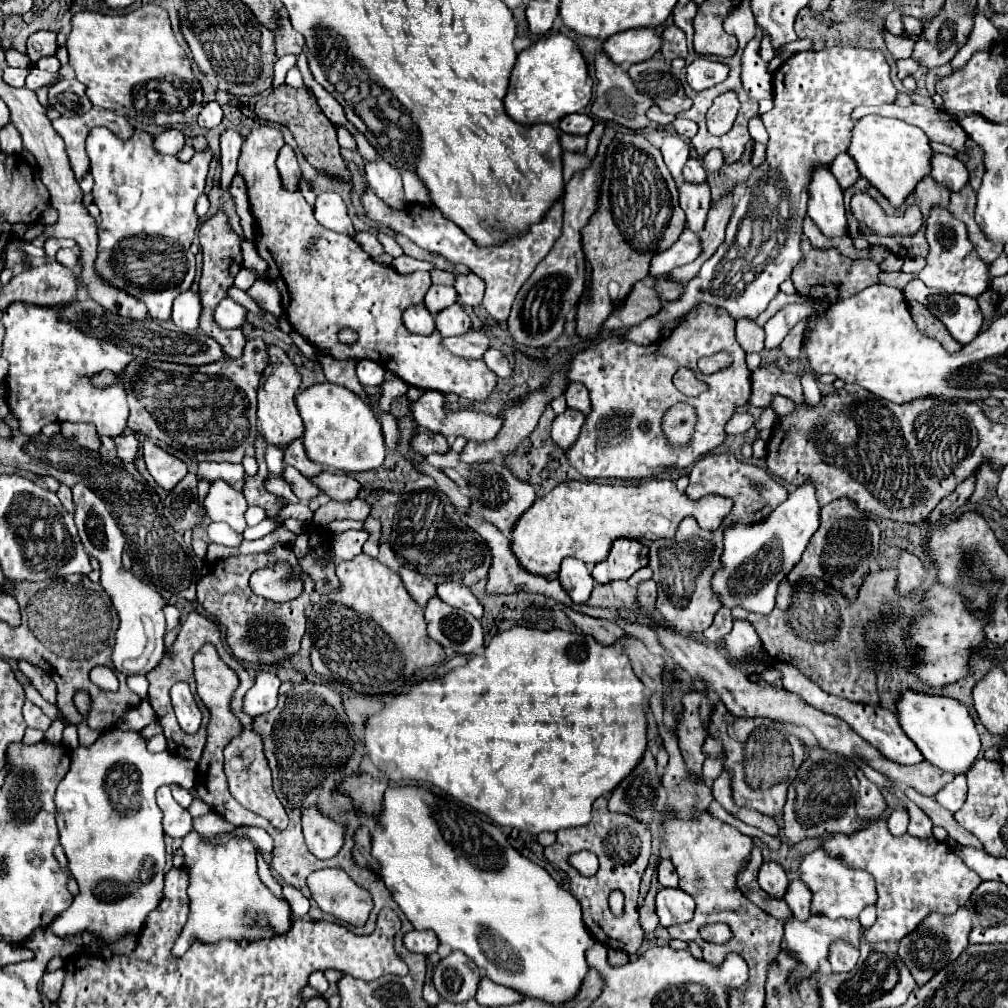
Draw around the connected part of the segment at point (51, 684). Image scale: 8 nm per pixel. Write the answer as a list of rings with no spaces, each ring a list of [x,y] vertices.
[[[23,659],[19,661],[19,669],[21,669],[21,673],[33,683],[33,687],[35,687],[49,703],[55,703],[55,701],[57,701],[57,685],[55,685],[55,681],[53,681],[43,669],[39,669],[39,667],[23,661]]]

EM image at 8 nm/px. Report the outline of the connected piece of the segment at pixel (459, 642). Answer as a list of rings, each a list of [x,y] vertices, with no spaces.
[[[439,597],[427,603],[425,619],[429,637],[445,649],[449,659],[455,655],[473,655],[483,647],[481,623],[473,615],[443,603]]]

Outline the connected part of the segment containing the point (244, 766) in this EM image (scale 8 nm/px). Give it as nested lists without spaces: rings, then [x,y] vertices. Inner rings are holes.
[[[245,669],[239,675],[239,689],[233,693],[233,699],[231,699],[231,711],[240,720],[241,725],[243,725],[243,731],[241,731],[241,735],[233,737],[231,743],[225,747],[225,773],[227,773],[227,779],[229,779],[229,791],[231,791],[231,795],[233,795],[233,799],[237,803],[241,803],[249,811],[253,811],[253,813],[269,819],[273,823],[273,827],[285,829],[289,817],[287,817],[281,801],[277,799],[277,795],[273,791],[273,785],[271,785],[271,769],[269,769],[267,759],[263,755],[263,741],[253,731],[253,719],[243,712],[243,699],[245,693],[251,689],[253,681],[255,681],[255,673]]]

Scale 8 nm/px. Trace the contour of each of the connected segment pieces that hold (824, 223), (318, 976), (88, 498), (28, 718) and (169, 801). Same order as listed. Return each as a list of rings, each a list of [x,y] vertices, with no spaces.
[[[817,167],[811,181],[809,217],[817,223],[823,235],[843,237],[847,235],[847,217],[843,207],[843,189],[835,183],[829,167]]]
[[[315,971],[311,974],[309,976],[308,984],[309,986],[317,989],[319,993],[325,993],[325,991],[327,991],[327,987],[329,987],[329,981],[325,979],[323,971]]]
[[[77,483],[73,489],[73,501],[75,501],[75,525],[81,537],[81,543],[85,551],[95,557],[101,565],[101,587],[111,597],[113,607],[119,615],[119,629],[115,635],[115,647],[113,647],[113,665],[123,675],[135,675],[135,673],[149,673],[155,669],[163,655],[165,655],[165,615],[163,607],[167,601],[161,597],[159,591],[151,589],[147,583],[143,583],[131,569],[125,569],[121,563],[121,551],[125,547],[125,537],[121,529],[117,527],[117,521],[107,511],[105,503],[83,483]]]
[[[25,701],[25,707],[23,707],[23,717],[25,717],[25,723],[27,727],[31,729],[39,729],[39,731],[47,731],[49,725],[51,725],[51,719],[37,707],[33,705],[31,701]]]
[[[167,785],[159,787],[157,805],[163,811],[163,829],[173,839],[183,839],[183,835],[187,835],[187,831],[193,829],[189,811],[183,811],[183,807],[179,807],[179,803],[175,803],[171,789]]]

